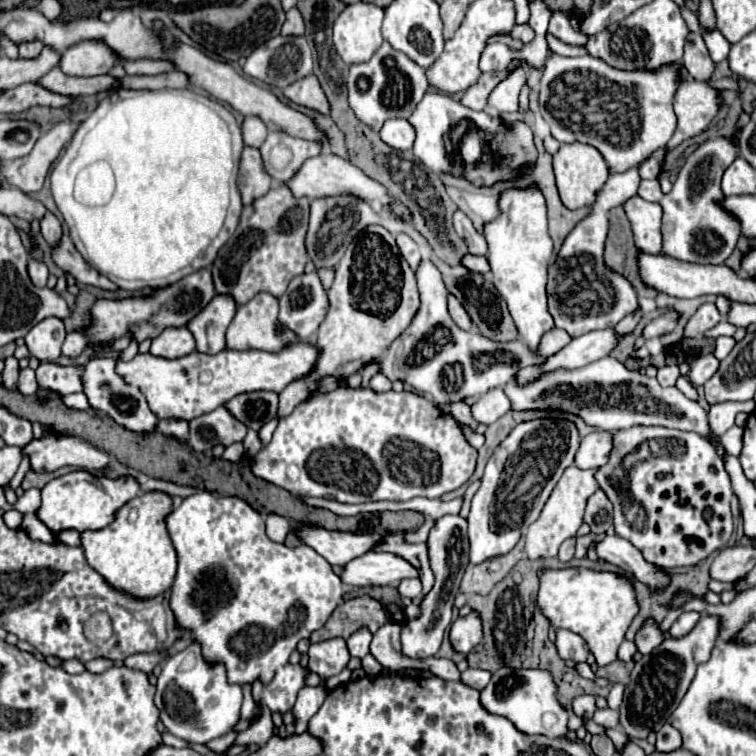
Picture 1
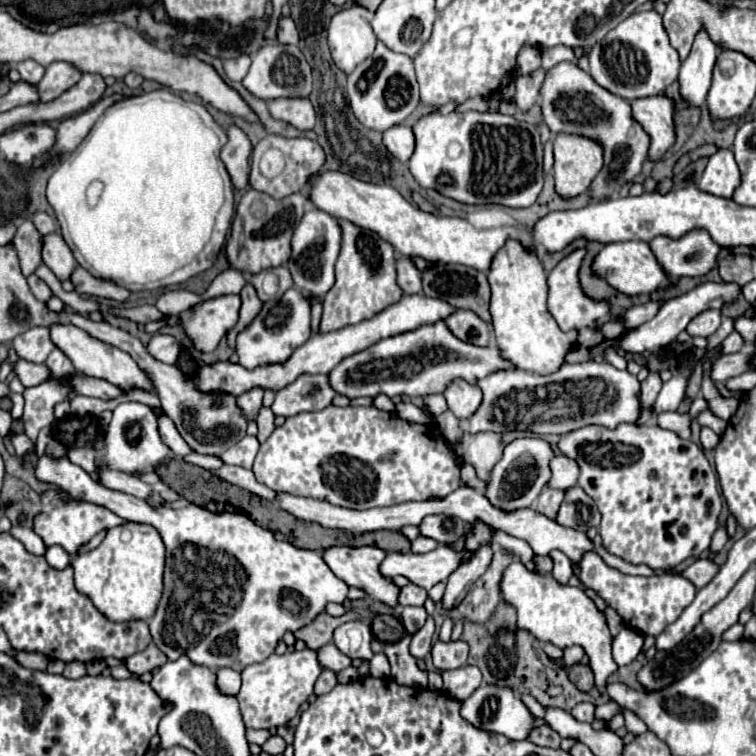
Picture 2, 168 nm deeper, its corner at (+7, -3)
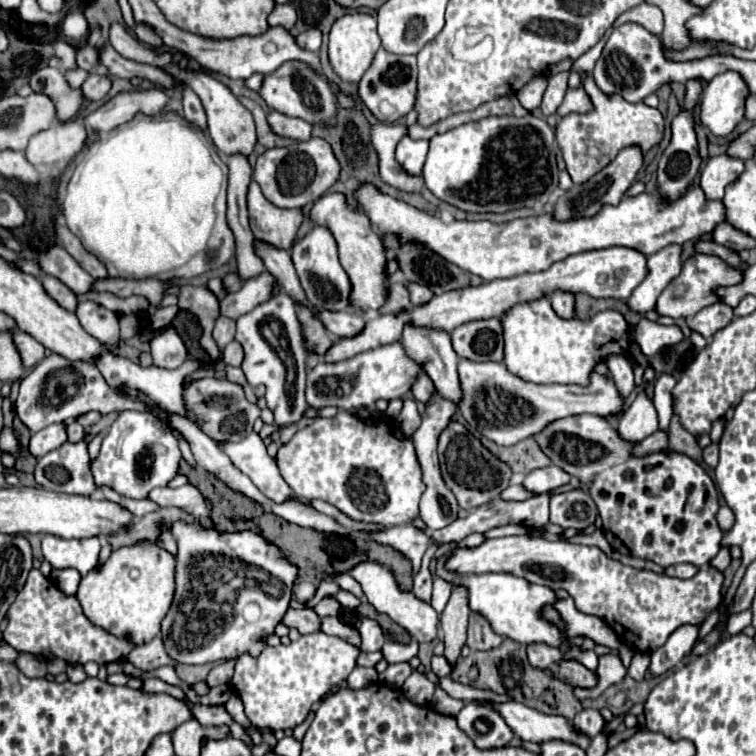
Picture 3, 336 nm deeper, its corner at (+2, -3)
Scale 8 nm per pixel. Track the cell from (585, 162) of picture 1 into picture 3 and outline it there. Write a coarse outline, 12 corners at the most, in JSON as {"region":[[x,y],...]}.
{"region":[[582,85],[594,111],[570,113],[556,141],[574,185],[602,171],[622,147],[648,151],[664,115],[646,103]]}

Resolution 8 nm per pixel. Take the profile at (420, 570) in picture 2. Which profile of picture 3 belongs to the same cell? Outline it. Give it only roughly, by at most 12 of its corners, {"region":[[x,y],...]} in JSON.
{"region":[[526,535],[448,551],[446,571],[566,589],[624,645],[656,651],[722,599],[722,573],[640,571]]}

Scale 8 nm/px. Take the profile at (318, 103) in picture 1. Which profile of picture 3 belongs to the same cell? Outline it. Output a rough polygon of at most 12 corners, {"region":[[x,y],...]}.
{"region":[[280,111],[268,113],[274,133],[298,141],[312,137],[312,123]]}

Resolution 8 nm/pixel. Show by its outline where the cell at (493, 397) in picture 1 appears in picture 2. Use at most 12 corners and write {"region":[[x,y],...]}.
{"region":[[463,379],[443,395],[457,419],[469,419],[481,403],[481,389]]}

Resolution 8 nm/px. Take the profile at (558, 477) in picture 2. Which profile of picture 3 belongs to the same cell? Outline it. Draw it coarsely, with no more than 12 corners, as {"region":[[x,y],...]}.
{"region":[[534,469],[522,485],[532,493],[548,493],[568,485],[564,469]]}

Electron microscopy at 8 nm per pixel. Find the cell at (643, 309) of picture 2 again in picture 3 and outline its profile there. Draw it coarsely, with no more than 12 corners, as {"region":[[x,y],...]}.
{"region":[[694,255],[662,291],[656,313],[692,317],[712,291],[742,281],[714,255]]}

